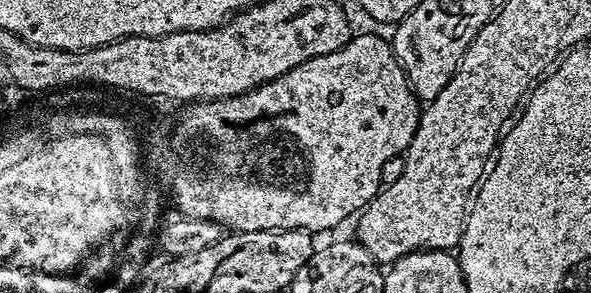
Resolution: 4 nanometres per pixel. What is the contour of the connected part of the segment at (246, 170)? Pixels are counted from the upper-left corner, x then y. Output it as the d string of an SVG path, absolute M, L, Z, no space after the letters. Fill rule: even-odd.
M355 35L349 42L340 50L336 50L327 56L313 56L310 60L305 60L300 66L296 66L292 70L285 72L280 78L268 81L267 84L262 84L259 88L253 88L250 92L242 92L239 96L227 96L224 100L207 100L205 102L196 102L188 107L187 116L189 117L189 135L190 135L190 151L195 151L198 156L198 173L202 179L202 189L200 194L203 196L203 210L206 213L206 220L211 220L222 225L223 229L230 232L283 232L284 230L292 230L300 228L303 232L311 234L319 234L318 232L326 232L329 228L334 228L337 224L342 224L350 215L353 217L355 213L366 207L374 193L383 187L381 180L381 171L384 167L384 162L390 158L402 156L405 153L407 146L412 142L412 138L418 129L418 118L420 115L420 101L413 92L410 91L410 84L406 80L406 71L402 68L402 63L394 56L394 49L389 39L381 40L378 36L358 36Z

